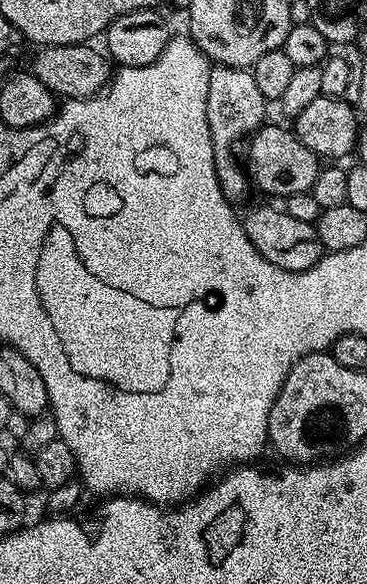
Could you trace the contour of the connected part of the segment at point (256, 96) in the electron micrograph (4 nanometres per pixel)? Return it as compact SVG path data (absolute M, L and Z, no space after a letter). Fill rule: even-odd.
M218 65L212 66L211 72L209 73L209 97L207 98L207 120L209 121L209 133L213 137L213 149L215 150L215 169L217 171L217 181L221 187L221 193L223 196L232 201L238 201L239 198L242 197L243 194L246 193L247 187L249 188L249 176L245 170L244 164L242 162L239 163L235 160L235 142L238 139L246 140L248 136L252 133L259 130L260 127L264 126L265 118L263 119L263 114L266 113L268 104L265 102L263 98L263 94L261 93L261 89L257 89L257 81L253 81L253 77L251 76L250 70L241 68L241 67L220 67Z

